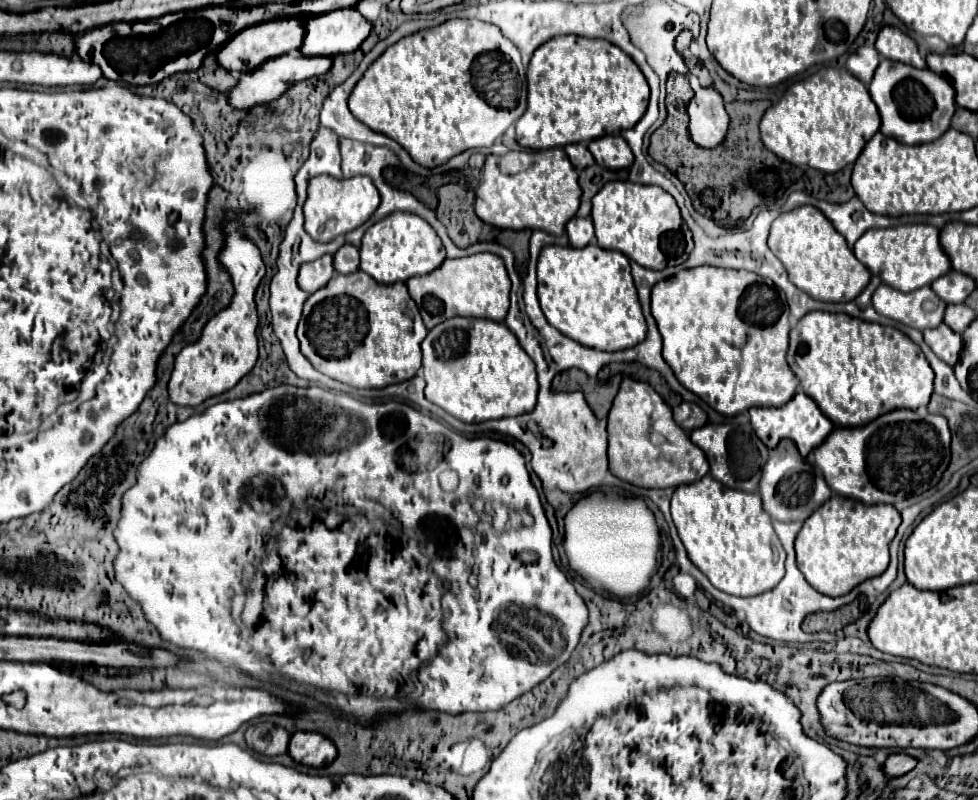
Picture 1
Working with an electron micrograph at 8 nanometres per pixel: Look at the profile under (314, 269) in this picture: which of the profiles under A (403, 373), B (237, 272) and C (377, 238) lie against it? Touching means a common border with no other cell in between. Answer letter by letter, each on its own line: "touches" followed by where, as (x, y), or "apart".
A: touches (323, 285)
B: apart
C: apart

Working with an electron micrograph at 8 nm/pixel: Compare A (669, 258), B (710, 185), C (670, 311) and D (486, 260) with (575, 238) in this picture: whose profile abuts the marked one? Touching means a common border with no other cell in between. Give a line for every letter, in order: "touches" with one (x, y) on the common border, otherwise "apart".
A: touches (593, 226)
B: apart
C: apart
D: apart

